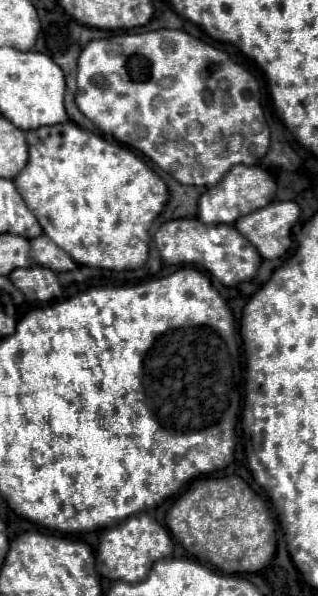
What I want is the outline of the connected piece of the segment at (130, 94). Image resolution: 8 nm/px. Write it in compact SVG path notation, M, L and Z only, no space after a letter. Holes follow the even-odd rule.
M183 30L115 34L91 40L79 56L75 102L101 132L143 152L181 184L213 186L231 166L257 164L269 148L269 126L265 124L259 104L259 84L243 66L229 58L229 86L223 90L221 84L223 78L227 78L227 58L227 52L193 38ZM235 138L241 140L239 148L235 146Z

